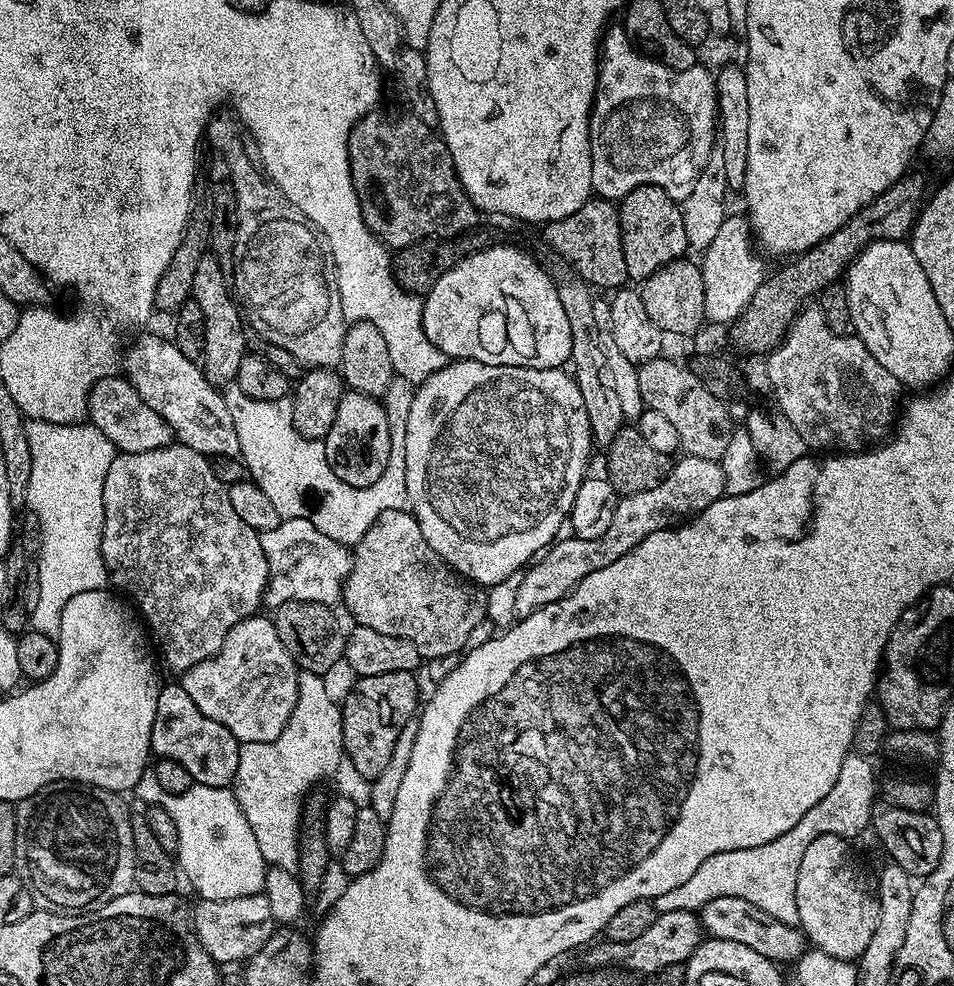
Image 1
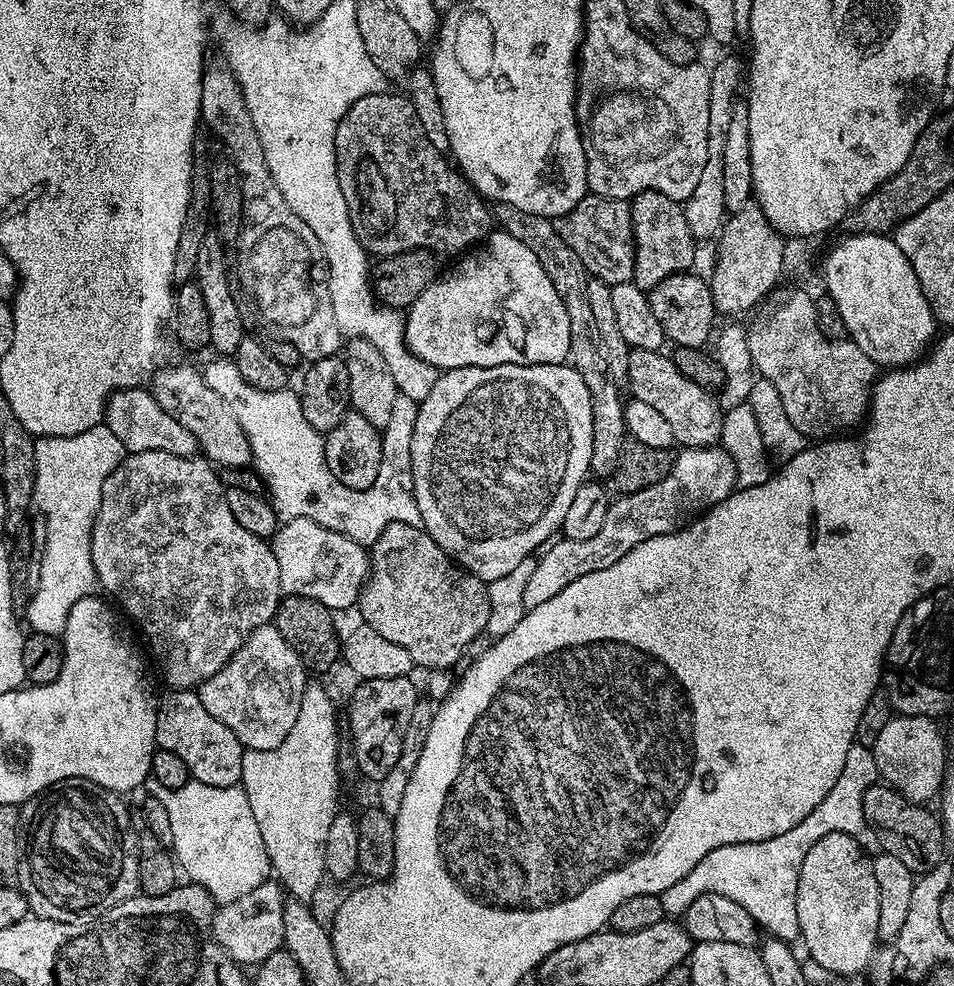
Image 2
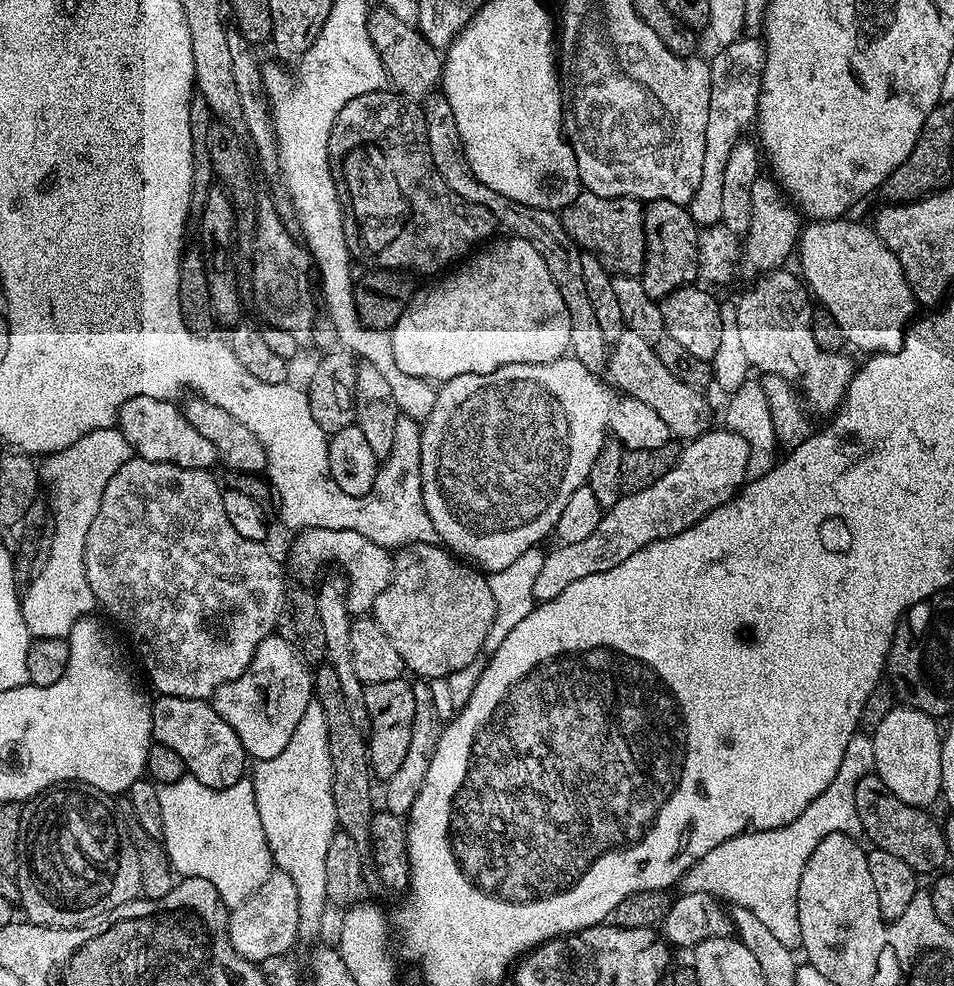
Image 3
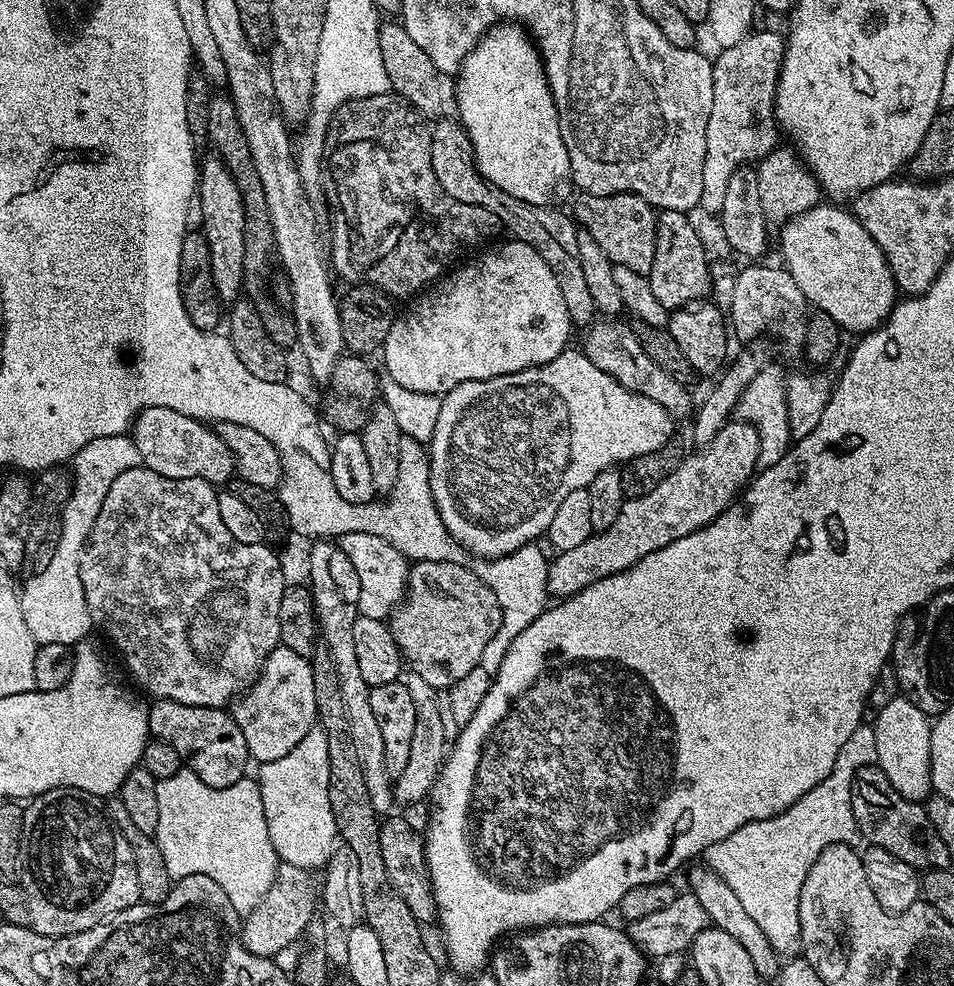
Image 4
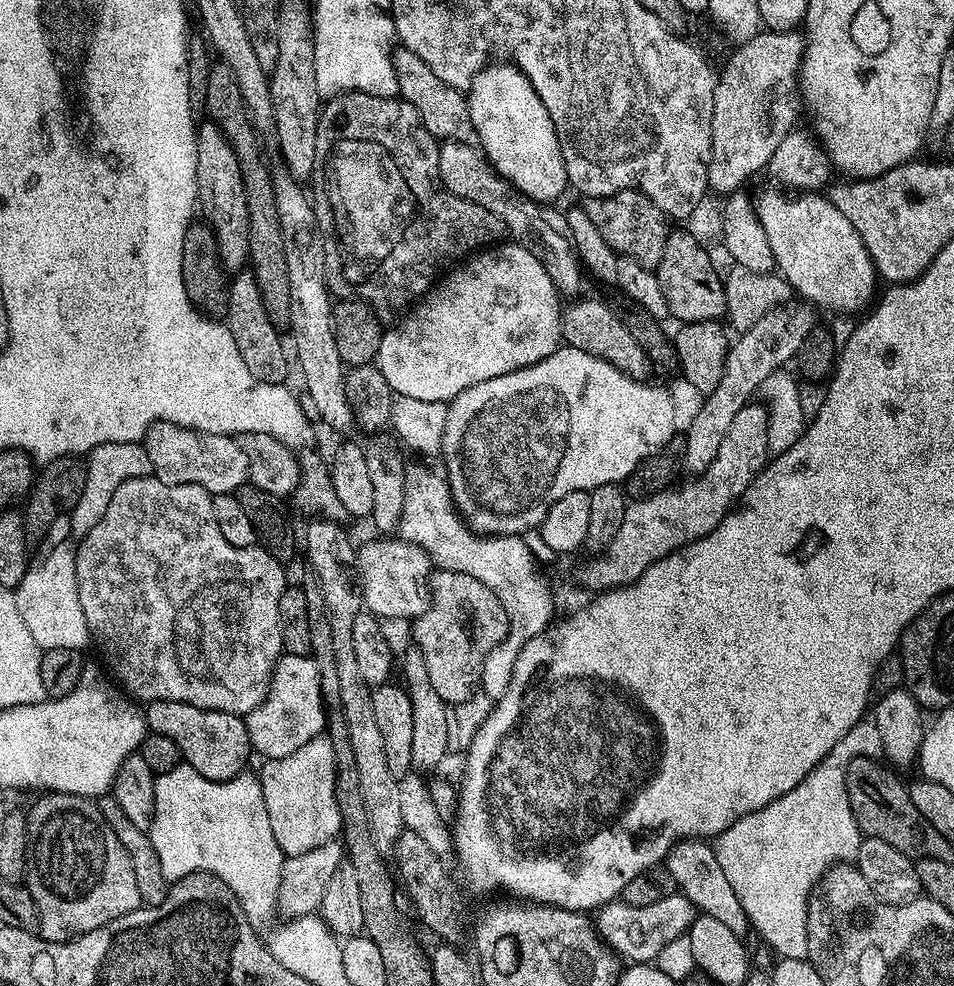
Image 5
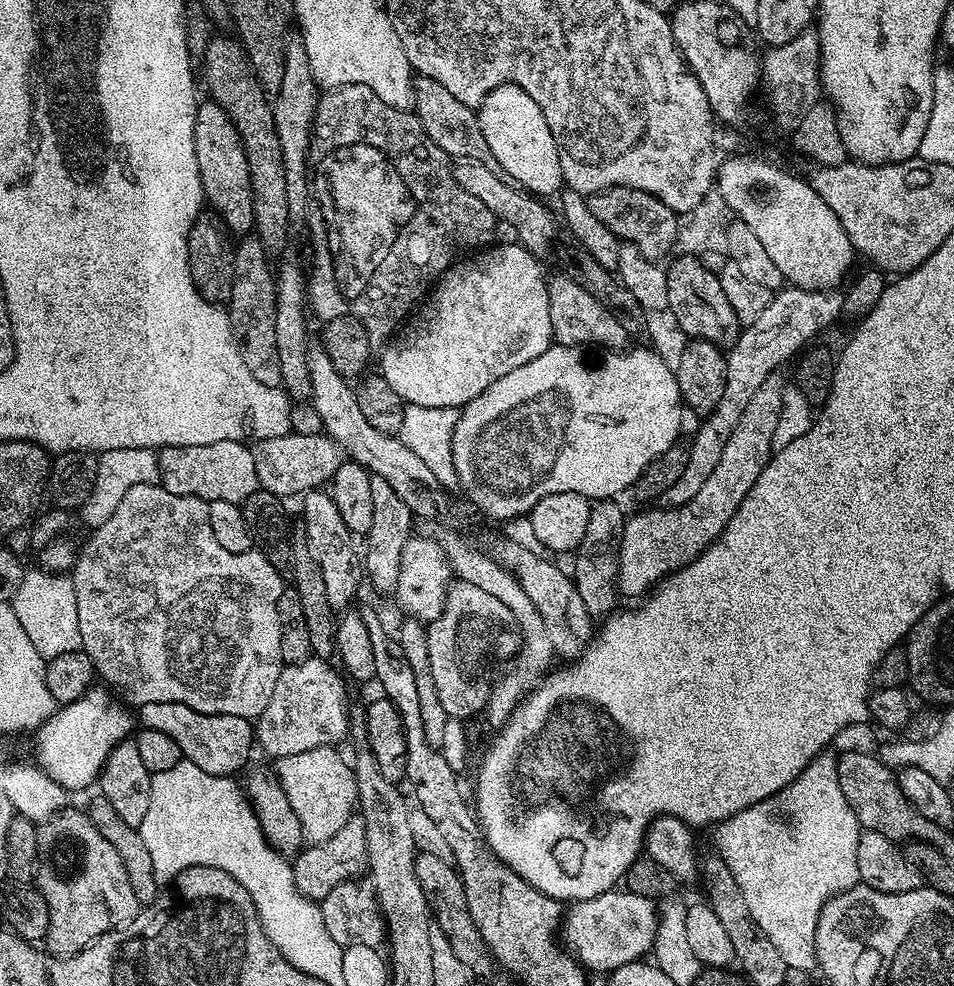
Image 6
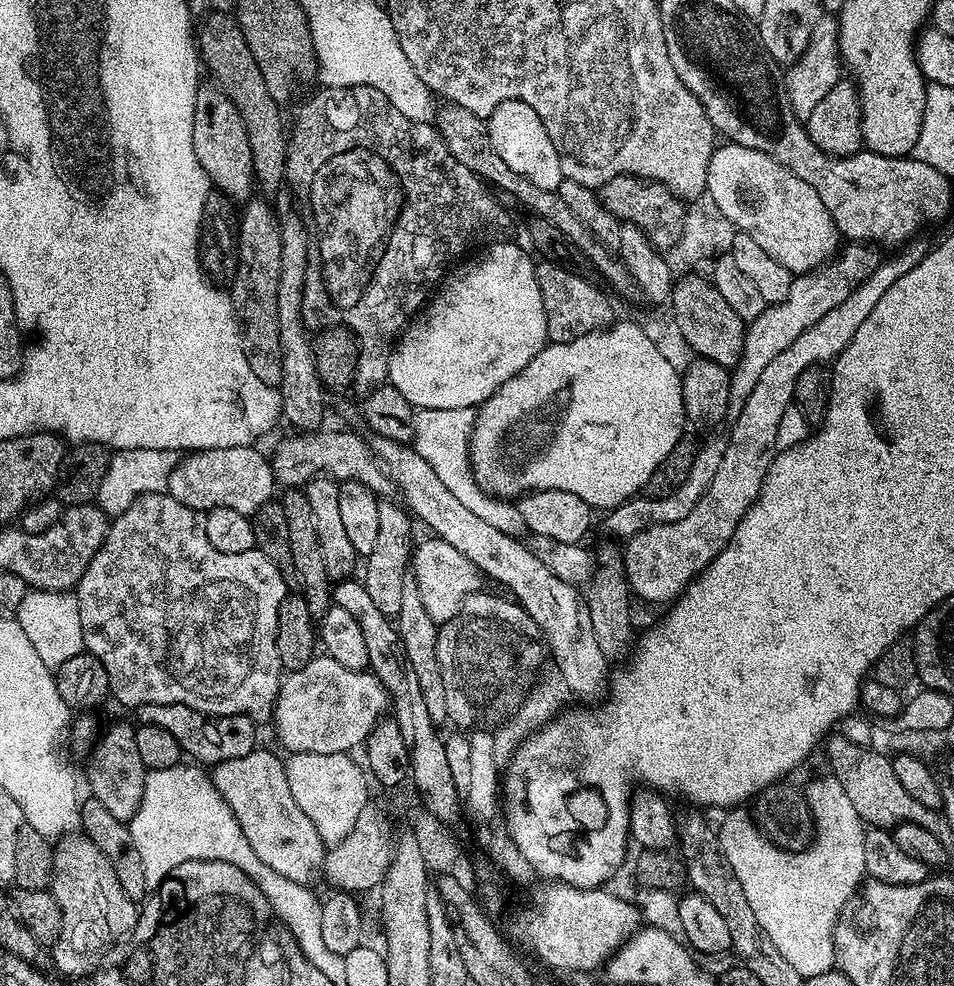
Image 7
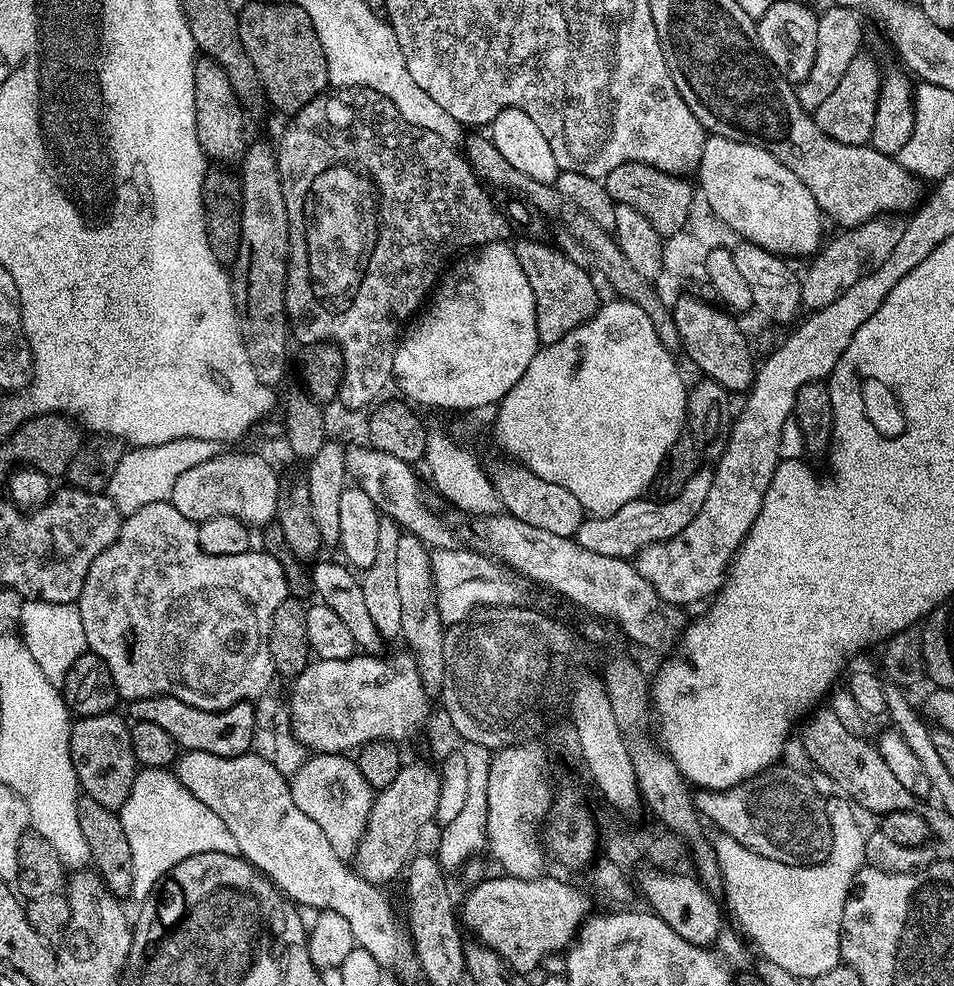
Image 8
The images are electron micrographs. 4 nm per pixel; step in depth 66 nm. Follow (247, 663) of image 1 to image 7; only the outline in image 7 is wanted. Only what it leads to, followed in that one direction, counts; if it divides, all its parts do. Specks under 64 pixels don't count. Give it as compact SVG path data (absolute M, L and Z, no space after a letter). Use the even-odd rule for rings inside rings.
M317 654L313 656L310 662L306 662L306 666L302 666L302 670L294 670L288 672L281 679L280 689L276 695L276 703L274 705L274 713L276 712L276 736L280 739L280 744L285 748L285 753L291 754L294 752L309 752L310 754L338 754L339 752L348 754L353 750L359 749L367 740L370 730L381 720L381 718L389 711L390 701L388 699L388 691L382 686L382 682L375 676L371 670L363 672L355 672L354 670L346 670L346 666L338 666L338 662L334 662L334 658Z

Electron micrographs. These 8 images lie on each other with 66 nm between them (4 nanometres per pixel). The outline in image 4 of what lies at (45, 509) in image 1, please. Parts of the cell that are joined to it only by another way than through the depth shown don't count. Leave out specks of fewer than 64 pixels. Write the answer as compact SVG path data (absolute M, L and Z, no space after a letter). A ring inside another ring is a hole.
M128 434L94 438L94 442L86 442L86 446L82 446L82 450L78 450L78 454L70 461L72 493L58 515L60 537L44 569L34 573L25 584L23 581L20 588L22 618L26 618L26 626L37 645L58 642L75 646L94 628L92 612L86 602L86 590L82 590L82 574L78 574L80 551L88 540L90 530L94 530L94 522L102 511L102 502L106 502L106 494L114 478L126 470L141 467L143 462L142 454L138 454L138 446Z

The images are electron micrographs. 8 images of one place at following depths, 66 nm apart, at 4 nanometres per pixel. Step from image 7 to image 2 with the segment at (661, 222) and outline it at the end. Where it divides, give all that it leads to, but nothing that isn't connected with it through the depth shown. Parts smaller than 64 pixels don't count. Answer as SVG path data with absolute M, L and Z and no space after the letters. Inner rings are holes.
M587 195L566 214L555 217L558 238L582 258L589 277L606 282L609 286L629 283L634 274L634 230L632 229L632 205L629 201L605 196Z

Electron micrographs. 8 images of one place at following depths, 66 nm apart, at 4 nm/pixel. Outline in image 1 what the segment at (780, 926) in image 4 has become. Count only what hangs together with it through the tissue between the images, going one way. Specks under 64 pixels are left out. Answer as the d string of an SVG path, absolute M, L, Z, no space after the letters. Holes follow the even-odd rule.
M849 754L842 762L842 770L838 770L834 790L830 790L818 806L806 810L794 830L786 830L786 834L774 838L774 842L750 846L750 850L726 850L706 858L702 866L698 866L698 870L682 882L682 886L674 886L674 890L666 890L666 894L656 897L657 913L670 910L696 912L704 908L706 902L714 902L714 898L746 898L746 902L754 902L754 906L767 912L770 919L783 924L796 924L798 866L802 866L806 846L810 846L814 838L822 838L822 834L853 838L871 825L872 806L878 799L878 784L876 788L876 772L872 769L872 763L869 757Z

